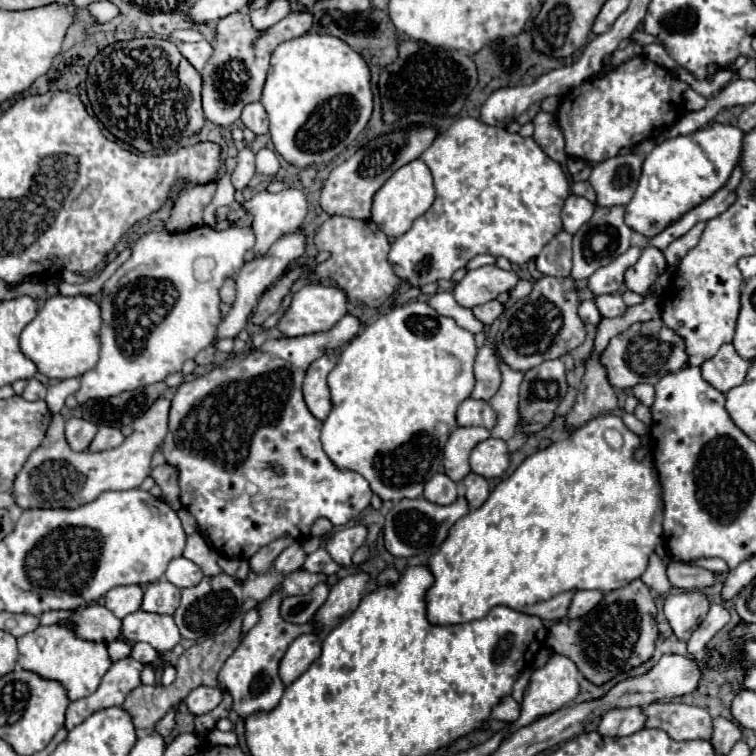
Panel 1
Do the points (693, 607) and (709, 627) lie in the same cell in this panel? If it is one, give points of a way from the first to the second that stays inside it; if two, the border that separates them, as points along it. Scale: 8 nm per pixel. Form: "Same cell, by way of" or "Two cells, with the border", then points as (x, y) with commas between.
Two cells, with the border (684, 643), (688, 642), (693, 630), (704, 620), (711, 604)

